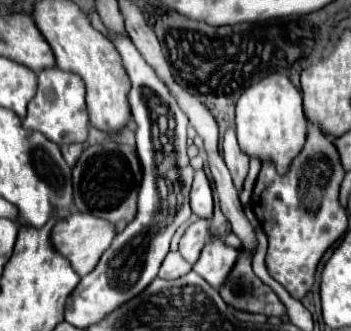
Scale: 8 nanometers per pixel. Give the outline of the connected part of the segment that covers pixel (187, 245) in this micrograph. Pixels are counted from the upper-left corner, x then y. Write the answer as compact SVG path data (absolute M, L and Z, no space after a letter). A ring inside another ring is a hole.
M196 220L194 224L188 226L188 230L184 232L182 240L180 240L180 254L186 262L196 264L196 260L200 258L200 252L204 248L204 242L208 240L210 230L208 230L208 220Z

